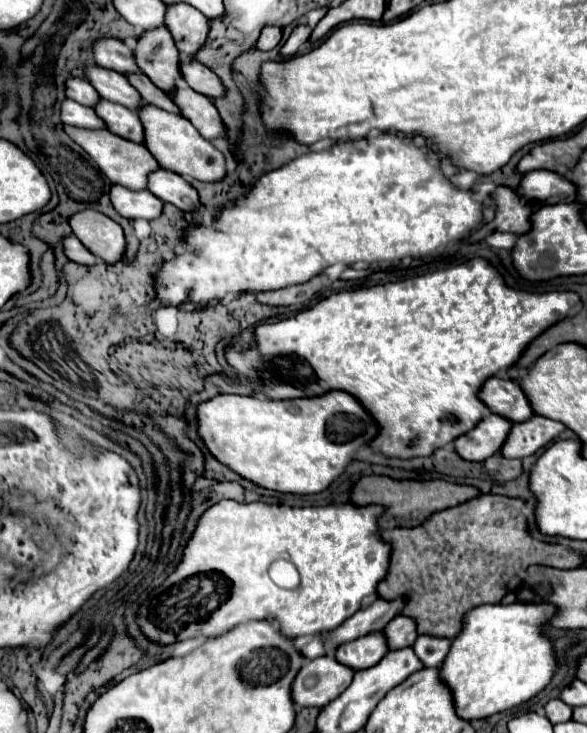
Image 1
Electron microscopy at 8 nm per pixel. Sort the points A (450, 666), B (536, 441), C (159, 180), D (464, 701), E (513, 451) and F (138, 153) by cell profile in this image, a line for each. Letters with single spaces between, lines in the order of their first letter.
A D
B E
C
F

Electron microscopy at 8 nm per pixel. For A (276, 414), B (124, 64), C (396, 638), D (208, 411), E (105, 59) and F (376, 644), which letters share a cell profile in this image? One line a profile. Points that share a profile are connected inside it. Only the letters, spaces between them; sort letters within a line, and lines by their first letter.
A D
B E
C
F

